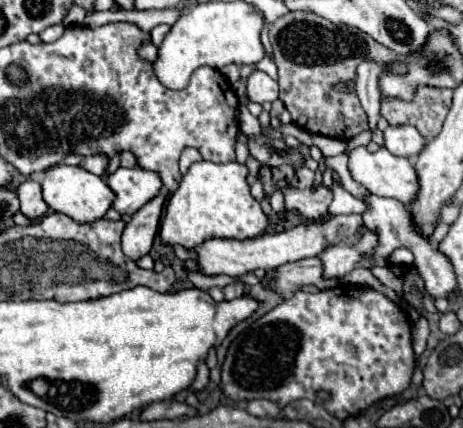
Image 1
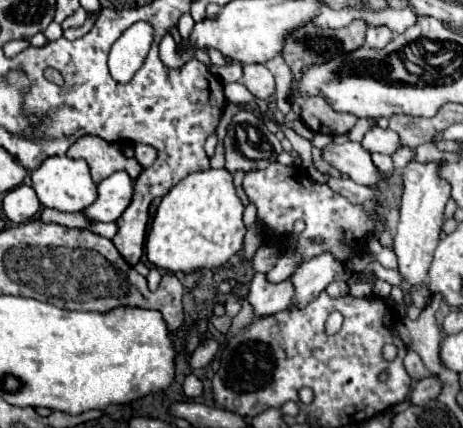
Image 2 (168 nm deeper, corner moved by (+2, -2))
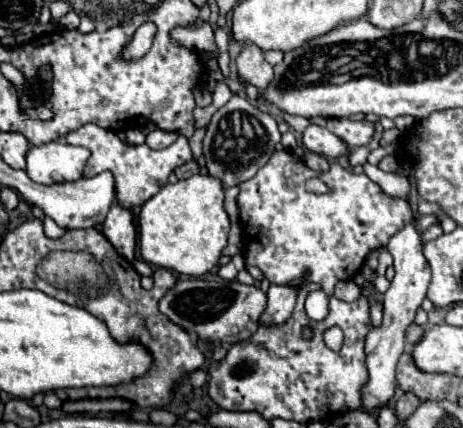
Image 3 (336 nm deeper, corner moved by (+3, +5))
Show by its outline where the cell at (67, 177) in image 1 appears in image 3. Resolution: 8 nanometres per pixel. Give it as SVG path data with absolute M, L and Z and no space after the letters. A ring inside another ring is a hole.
M53 140L27 150L27 174L39 184L73 182L83 176L87 160L87 148Z

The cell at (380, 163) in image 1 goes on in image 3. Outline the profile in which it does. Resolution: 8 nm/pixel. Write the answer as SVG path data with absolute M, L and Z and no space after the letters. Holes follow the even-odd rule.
M309 124L303 130L303 146L325 158L339 158L339 156L345 156L349 150L345 142L337 140L337 136L333 136L327 128L317 124Z

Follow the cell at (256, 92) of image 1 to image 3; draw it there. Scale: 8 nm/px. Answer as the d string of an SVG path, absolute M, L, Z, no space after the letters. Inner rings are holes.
M247 44L237 56L239 74L253 84L255 88L267 88L269 80L273 80L273 66L263 58L263 50L255 44Z

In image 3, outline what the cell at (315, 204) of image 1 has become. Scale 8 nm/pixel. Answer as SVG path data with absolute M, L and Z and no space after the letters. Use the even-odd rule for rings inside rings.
M273 152L269 162L247 182L239 184L239 212L243 226L243 256L247 266L257 266L271 284L279 286L303 286L305 282L317 282L327 296L333 296L333 288L341 280L353 280L359 274L367 254L381 248L389 238L413 220L413 212L407 200L387 196L379 184L365 174L355 174L337 162L331 162L327 172L315 172L303 164L303 160L289 152ZM307 178L321 178L327 186L327 194L309 194L305 190Z

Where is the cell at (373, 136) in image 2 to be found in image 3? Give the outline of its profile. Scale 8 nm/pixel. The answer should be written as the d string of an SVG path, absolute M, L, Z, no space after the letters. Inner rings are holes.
M329 118L325 122L327 130L331 130L337 138L341 138L349 148L367 146L373 136L373 122L367 120L351 120L351 118Z

